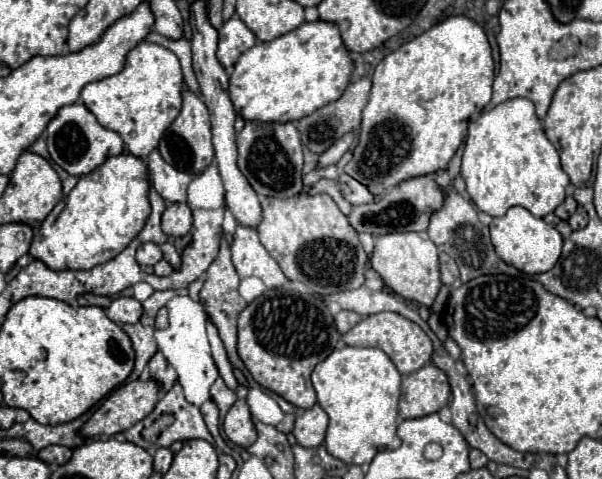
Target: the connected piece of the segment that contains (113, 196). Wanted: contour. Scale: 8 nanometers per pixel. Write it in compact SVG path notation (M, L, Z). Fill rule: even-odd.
M119 154L109 156L107 162L97 166L93 172L79 178L77 186L71 190L69 196L65 196L45 218L45 222L39 228L39 234L33 238L29 254L33 258L43 260L47 266L53 266L53 270L71 268L71 270L89 270L101 262L107 262L109 258L115 258L125 246L141 232L147 218L151 214L149 206L149 168L147 162L133 154Z

